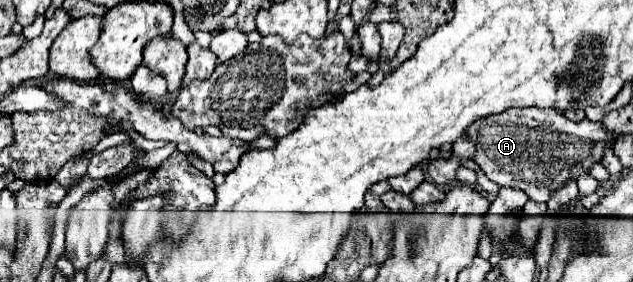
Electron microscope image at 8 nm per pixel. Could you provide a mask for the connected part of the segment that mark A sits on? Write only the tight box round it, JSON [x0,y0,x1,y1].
[466,108,614,202]

